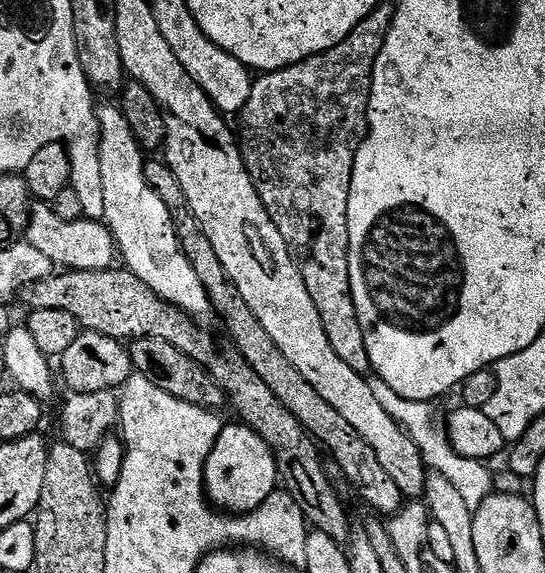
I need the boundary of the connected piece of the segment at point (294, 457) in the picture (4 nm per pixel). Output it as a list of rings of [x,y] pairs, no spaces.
[[[126,269],[115,270],[64,270],[61,273],[63,275],[52,273],[48,278],[23,287],[19,299],[30,310],[61,309],[61,313],[73,313],[73,317],[79,322],[83,331],[101,333],[105,337],[113,337],[120,341],[157,337],[161,341],[169,341],[169,345],[177,345],[177,349],[181,349],[181,353],[189,353],[189,357],[193,357],[193,361],[200,363],[213,377],[213,381],[217,381],[217,385],[221,385],[226,402],[232,403],[235,406],[236,413],[240,415],[236,416],[267,442],[269,449],[275,455],[275,464],[279,470],[282,486],[291,494],[293,501],[297,501],[297,505],[301,505],[301,513],[306,517],[308,524],[314,530],[325,533],[325,537],[333,537],[333,541],[337,541],[340,545],[350,544],[353,538],[353,530],[351,531],[351,519],[347,516],[347,507],[339,500],[339,495],[335,492],[330,477],[323,472],[323,463],[319,460],[319,455],[321,456],[319,444],[304,429],[301,421],[297,421],[297,417],[293,417],[293,413],[289,413],[289,409],[285,409],[285,405],[281,405],[281,401],[277,401],[277,397],[273,397],[273,389],[269,389],[269,385],[265,385],[265,381],[261,381],[261,377],[257,377],[257,373],[253,373],[253,369],[248,363],[240,357],[230,359],[229,356],[222,355],[219,352],[218,345],[215,344],[214,337],[205,328],[198,327],[195,324],[198,322],[186,311],[181,310],[180,307],[174,307],[172,303],[167,303],[161,297],[157,297],[157,293],[153,293],[153,289],[149,289],[149,285],[142,283],[131,271]]]

